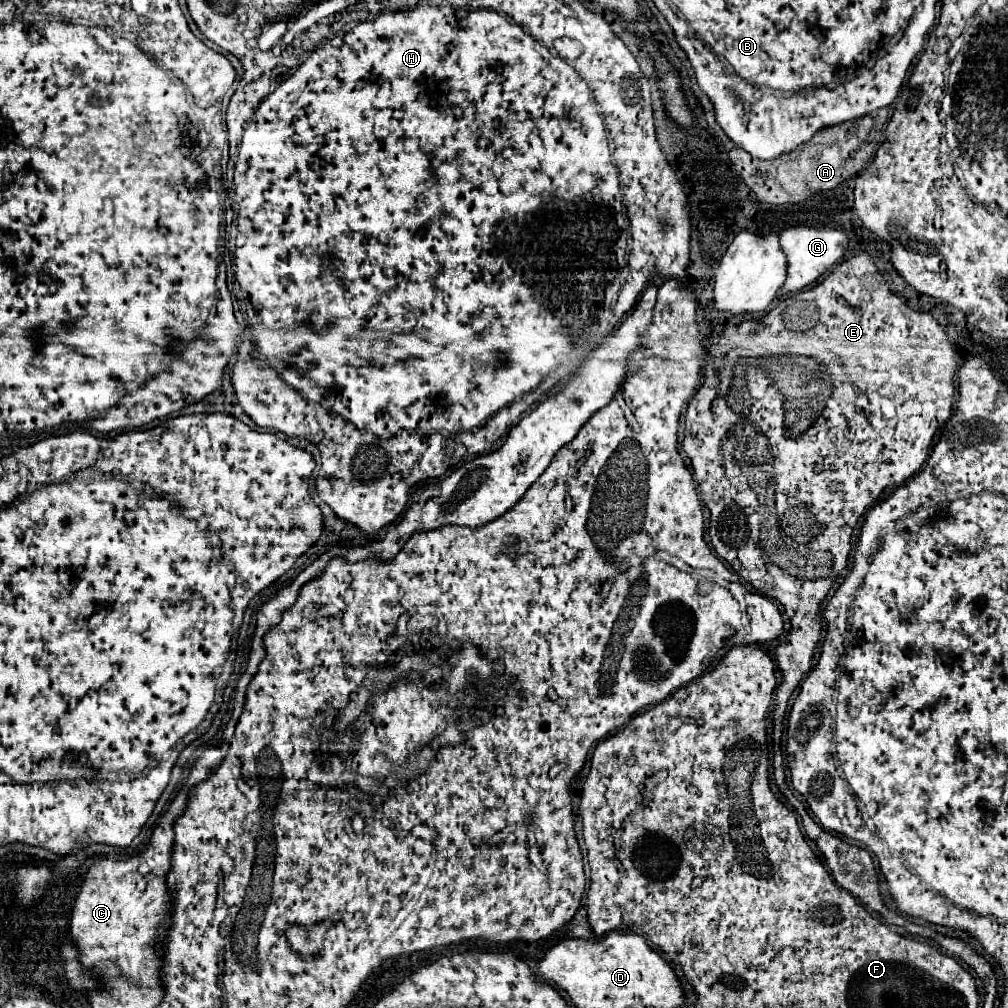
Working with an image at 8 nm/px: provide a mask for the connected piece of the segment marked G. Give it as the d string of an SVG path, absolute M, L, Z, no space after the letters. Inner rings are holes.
M788 227L780 233L780 245L788 257L788 277L778 295L788 295L804 289L838 263L848 249L848 235L842 227Z

